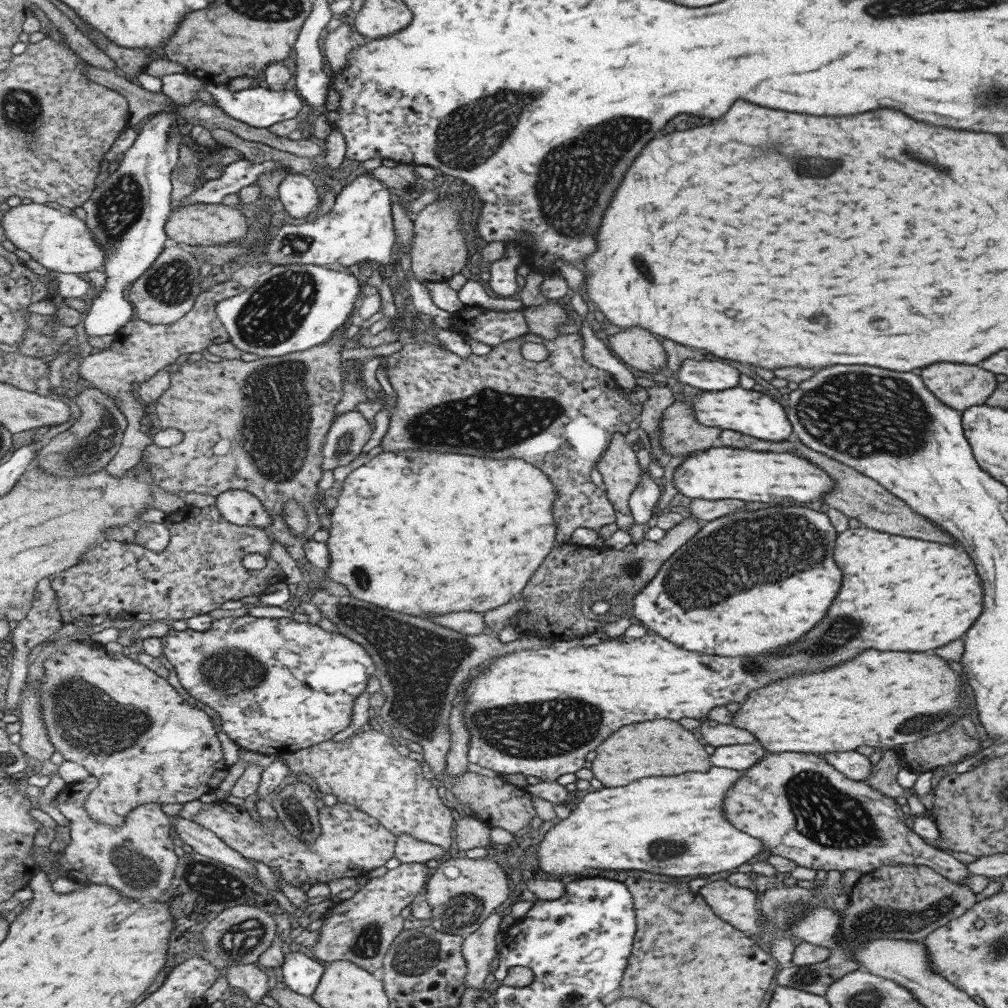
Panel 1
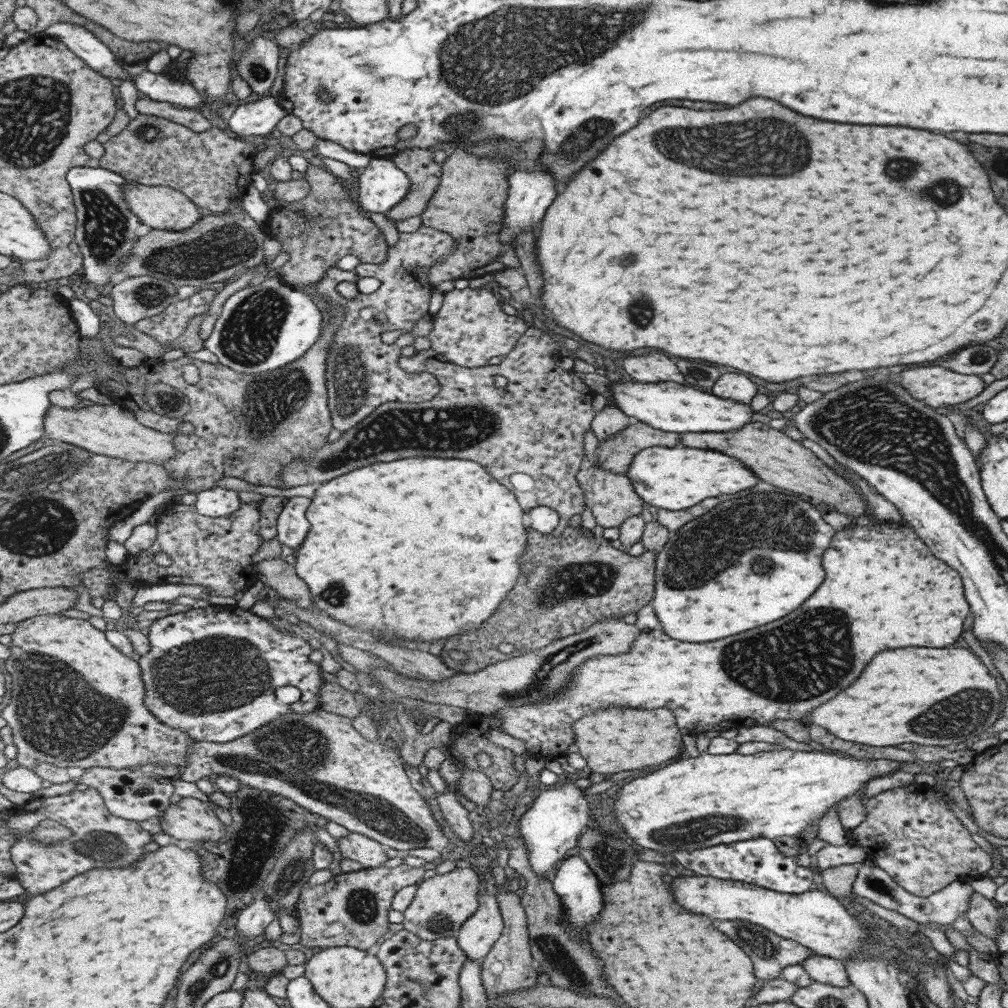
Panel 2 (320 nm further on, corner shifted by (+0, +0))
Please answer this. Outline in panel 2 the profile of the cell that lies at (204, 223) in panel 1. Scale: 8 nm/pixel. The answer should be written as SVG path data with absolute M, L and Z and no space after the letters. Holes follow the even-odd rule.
M137 182L124 186L124 198L143 224L162 231L182 231L191 228L200 218L199 207L184 193L170 186L153 186Z

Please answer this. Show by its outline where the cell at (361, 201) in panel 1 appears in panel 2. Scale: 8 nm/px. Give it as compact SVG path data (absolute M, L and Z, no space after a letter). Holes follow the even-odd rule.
M373 156L359 175L360 208L386 214L406 199L409 188L406 172L393 158Z

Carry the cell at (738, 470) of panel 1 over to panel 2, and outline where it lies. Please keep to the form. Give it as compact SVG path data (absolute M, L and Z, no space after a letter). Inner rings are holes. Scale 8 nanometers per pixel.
M682 445L642 448L633 455L625 475L642 502L658 509L675 511L692 507L704 498L735 494L751 488L758 480L736 458Z

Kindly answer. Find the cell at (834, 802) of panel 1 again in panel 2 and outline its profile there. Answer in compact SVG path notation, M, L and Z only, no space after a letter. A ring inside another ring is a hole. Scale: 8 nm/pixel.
M973 891L965 916L972 928L989 940L995 941L1000 935L1000 920L1004 916L993 900L985 900L981 894Z

